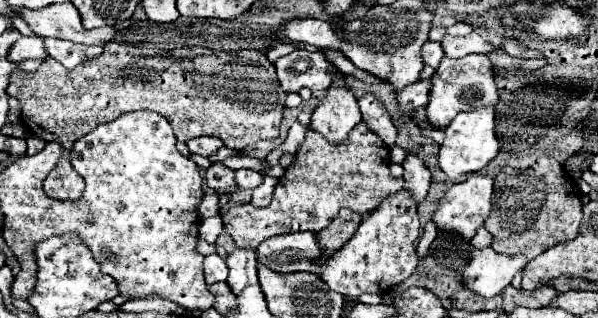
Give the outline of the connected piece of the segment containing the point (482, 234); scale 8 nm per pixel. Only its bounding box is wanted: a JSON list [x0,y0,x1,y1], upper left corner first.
[471,229,493,249]

